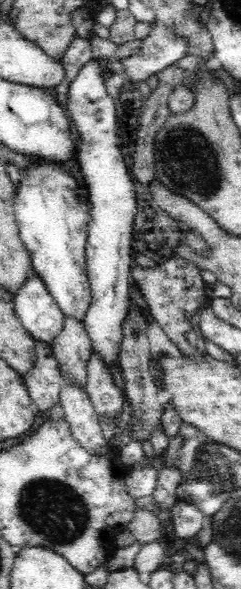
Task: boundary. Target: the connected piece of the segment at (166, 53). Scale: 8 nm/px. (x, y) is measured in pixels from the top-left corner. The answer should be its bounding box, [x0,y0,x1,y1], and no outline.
[117,20,184,87]

